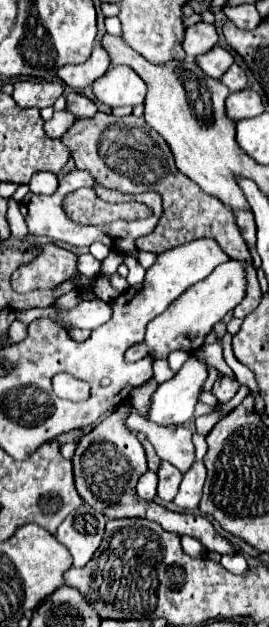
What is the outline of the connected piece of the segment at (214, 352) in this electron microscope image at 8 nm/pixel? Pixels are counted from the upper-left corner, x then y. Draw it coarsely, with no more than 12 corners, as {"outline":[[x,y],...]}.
{"outline":[[212,344],[204,350],[204,362],[224,376],[234,376],[222,358],[222,346]]}

